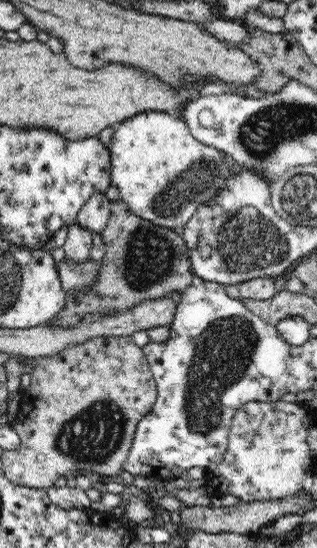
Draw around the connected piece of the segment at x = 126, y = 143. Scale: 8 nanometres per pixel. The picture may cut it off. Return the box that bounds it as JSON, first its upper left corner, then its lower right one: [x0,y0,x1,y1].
[106,111,233,232]

